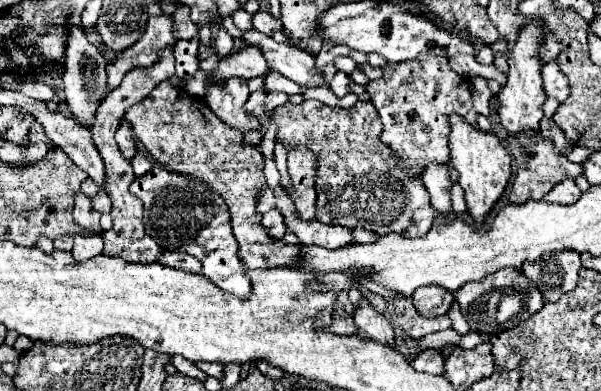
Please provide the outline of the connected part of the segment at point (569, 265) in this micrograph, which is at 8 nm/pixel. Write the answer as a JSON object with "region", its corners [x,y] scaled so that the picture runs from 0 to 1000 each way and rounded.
{"region":[[[962,645],[918,650],[899,665],[895,675],[872,675],[869,691],[875,711],[899,742],[905,772],[922,772],[958,731],[965,650]]]}

